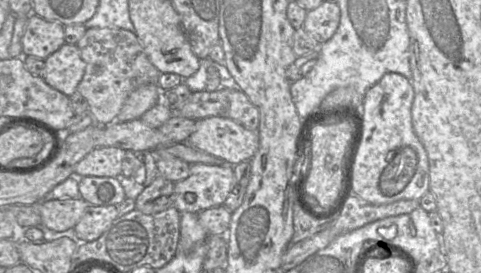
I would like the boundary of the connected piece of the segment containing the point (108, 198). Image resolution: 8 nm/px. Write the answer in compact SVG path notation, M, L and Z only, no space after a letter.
M78 177L80 197L89 205L118 205L124 201L125 193L117 178L114 177Z

